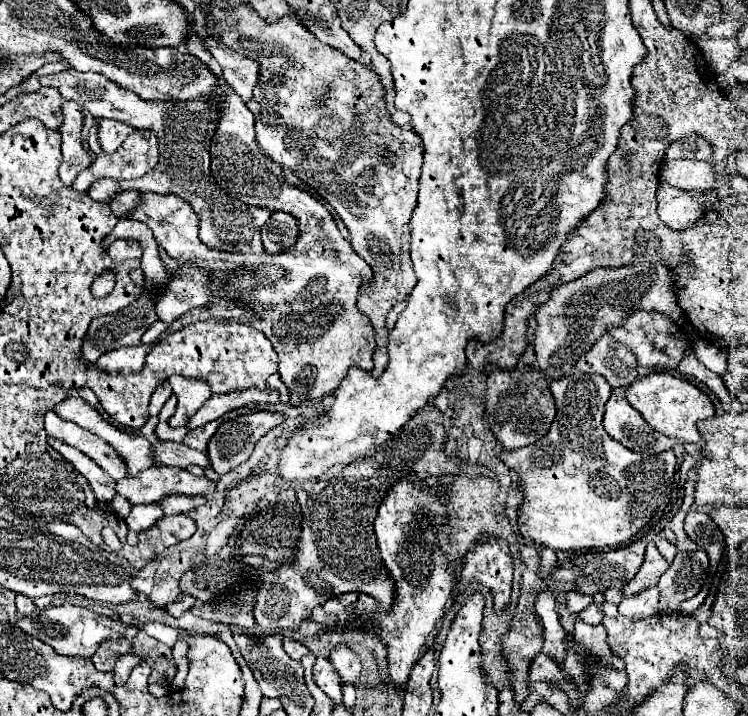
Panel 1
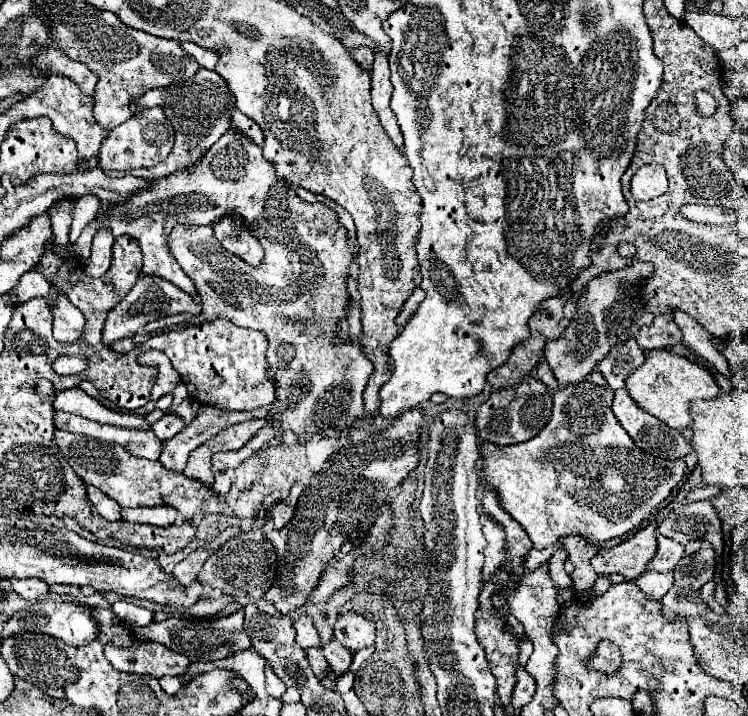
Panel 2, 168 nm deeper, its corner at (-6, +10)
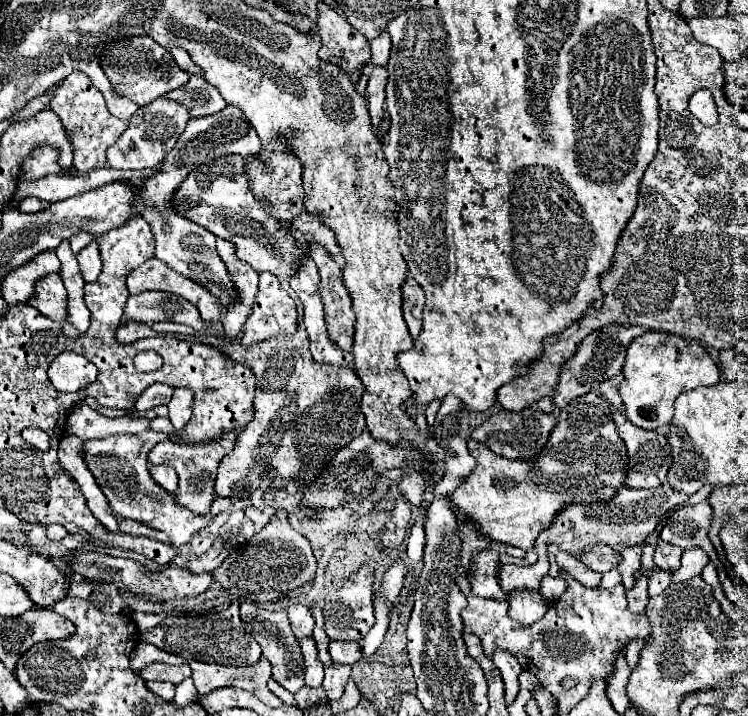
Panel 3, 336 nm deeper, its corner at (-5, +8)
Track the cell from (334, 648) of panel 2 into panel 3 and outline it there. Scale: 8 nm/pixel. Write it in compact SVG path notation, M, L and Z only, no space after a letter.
M333 640L329 644L329 654L331 654L335 664L353 666L361 658L361 646L357 642L337 642L337 640Z

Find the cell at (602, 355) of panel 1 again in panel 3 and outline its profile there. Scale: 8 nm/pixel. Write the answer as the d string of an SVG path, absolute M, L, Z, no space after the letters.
M617 374L617 378L609 378L607 382L601 382L601 394L603 394L603 398L605 398L609 404L613 404L617 410L623 412L623 402L621 402L619 390L617 390L619 382L621 382L621 374Z

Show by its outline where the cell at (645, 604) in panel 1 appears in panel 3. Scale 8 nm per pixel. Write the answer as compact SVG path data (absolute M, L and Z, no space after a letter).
M655 570L655 572L651 574L651 578L649 578L649 596L661 594L669 584L671 584L671 572Z

